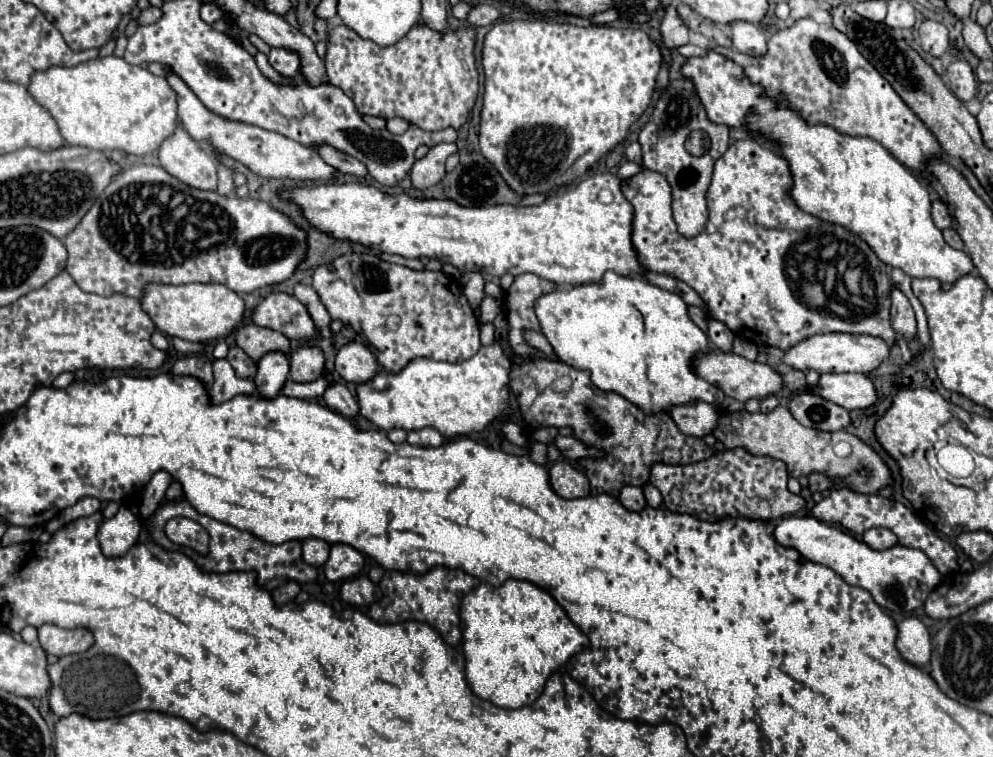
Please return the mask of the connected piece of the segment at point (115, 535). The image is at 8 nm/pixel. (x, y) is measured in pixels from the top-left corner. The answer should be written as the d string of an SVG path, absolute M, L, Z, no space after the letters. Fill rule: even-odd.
M121 506L121 510L113 518L105 520L99 526L97 538L103 554L109 558L117 558L123 556L137 542L139 532L141 532L139 520L127 506Z

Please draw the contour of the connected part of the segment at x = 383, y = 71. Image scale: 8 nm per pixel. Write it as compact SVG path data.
M341 24L327 34L327 56L325 56L325 68L327 68L327 80L329 84L341 88L355 104L359 114L369 114L369 116L379 116L379 118L403 118L409 124L419 126L421 130L443 130L443 128L455 128L459 130L479 92L479 74L475 68L475 58L473 58L473 40L475 32L473 28L459 28L453 34L439 34L429 30L427 26L419 24L415 26L405 38L401 38L393 46L381 48L379 44L365 40L357 36L349 26Z

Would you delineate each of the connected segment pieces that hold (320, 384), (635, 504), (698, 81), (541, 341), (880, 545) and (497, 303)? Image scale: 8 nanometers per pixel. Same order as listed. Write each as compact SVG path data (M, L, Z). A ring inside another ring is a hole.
M319 378L309 384L297 384L293 380L287 380L283 394L293 396L293 398L319 398L331 384L333 384L333 380L329 380L329 378Z
M623 486L621 494L619 494L619 502L621 502L627 510L633 510L633 512L641 512L641 510L647 506L641 488L635 488L635 486Z
M707 52L705 58L689 58L689 62L683 66L683 76L693 80L695 90L699 92L699 98L705 106L707 116L725 126L741 128L743 124L749 126L751 132L759 132L763 138L781 142L781 154L791 166L793 174L793 188L791 196L797 202L801 210L807 214L813 214L825 222L839 224L847 228L849 232L863 238L879 260L883 260L887 266L901 268L911 278L935 278L941 282L941 290L949 290L959 278L971 274L975 270L969 254L965 250L955 250L949 244L945 244L941 230L933 224L931 218L931 196L929 190L919 182L919 178L907 170L897 158L893 158L881 144L877 144L873 138L867 136L847 136L837 132L831 126L809 126L799 118L795 110L787 106L785 100L777 102L773 98L767 98L757 84L749 84L749 80L743 76L743 70L733 60L717 54Z
M527 330L525 332L527 336L527 342L531 344L531 346L535 346L537 350L541 350L541 352L545 352L547 354L547 358L551 358L551 360L559 360L557 356L555 356L555 352L553 352L553 346L547 342L547 338L543 336L543 334L537 334L537 332L531 332L531 330Z
M871 528L863 534L863 542L869 544L873 550L885 550L897 544L897 536L887 528Z
M485 296L485 300L481 300L481 322L493 322L499 312L501 312L501 300L499 298Z

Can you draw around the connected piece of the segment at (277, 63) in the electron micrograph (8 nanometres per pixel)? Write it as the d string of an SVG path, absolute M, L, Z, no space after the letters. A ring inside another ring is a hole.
M271 48L269 52L269 64L281 74L299 78L299 56L285 50L285 48Z

